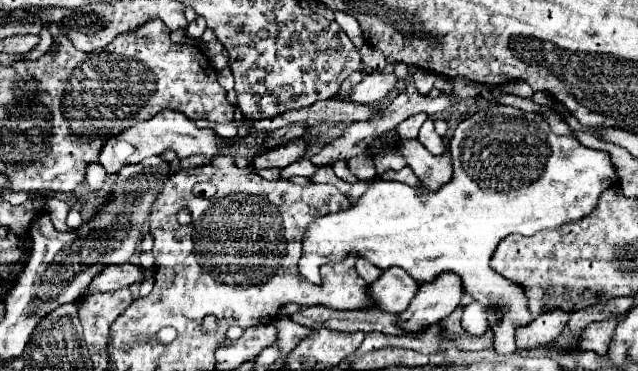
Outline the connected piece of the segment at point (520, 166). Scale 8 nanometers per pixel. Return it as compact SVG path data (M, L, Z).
M504 105L488 107L460 121L450 143L446 145L446 151L452 157L452 179L438 191L432 191L422 183L418 187L410 187L398 181L378 181L358 201L354 201L348 211L330 213L322 219L316 219L306 229L304 253L298 267L306 279L314 281L314 269L318 269L322 263L340 261L348 253L358 253L380 269L398 265L418 283L432 281L444 271L456 273L464 281L464 291L470 293L478 303L486 303L502 311L502 319L494 333L494 349L502 355L508 355L516 347L516 329L530 325L532 315L526 307L528 299L522 287L510 283L490 267L492 253L510 233L536 235L542 229L558 229L566 223L584 219L598 205L602 191L618 185L618 171L608 151L584 147L574 137L554 135L548 129L548 123L536 113L526 113Z

